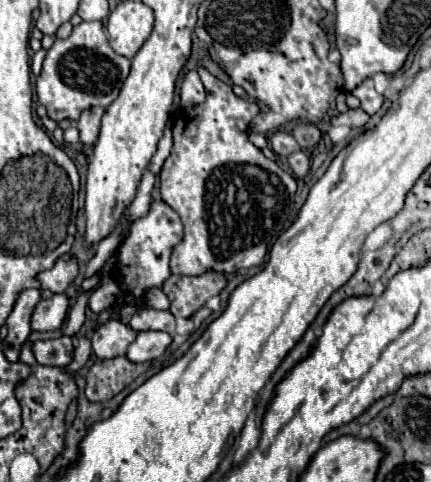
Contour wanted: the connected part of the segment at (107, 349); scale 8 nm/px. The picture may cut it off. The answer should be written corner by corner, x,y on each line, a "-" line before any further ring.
108,319
94,331
92,349
98,359
112,359
118,355
126,355
126,349
136,335
138,333
132,331
132,327
122,319

